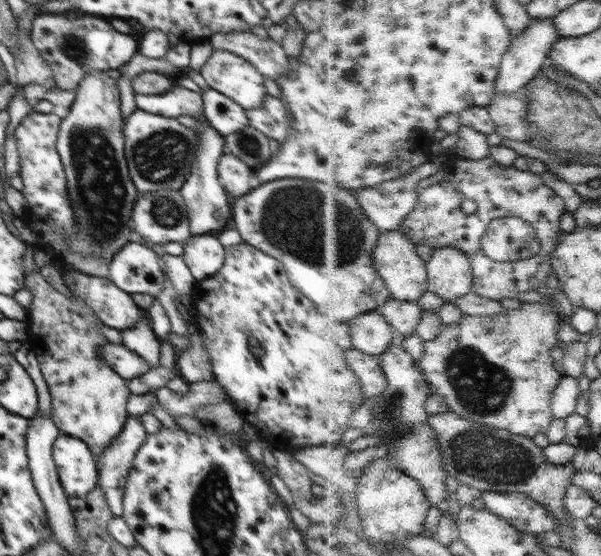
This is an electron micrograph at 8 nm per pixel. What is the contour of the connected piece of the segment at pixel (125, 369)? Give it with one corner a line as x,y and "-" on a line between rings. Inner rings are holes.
109,343
104,346
104,361
126,380
140,378
150,370
150,365
140,355
118,343

